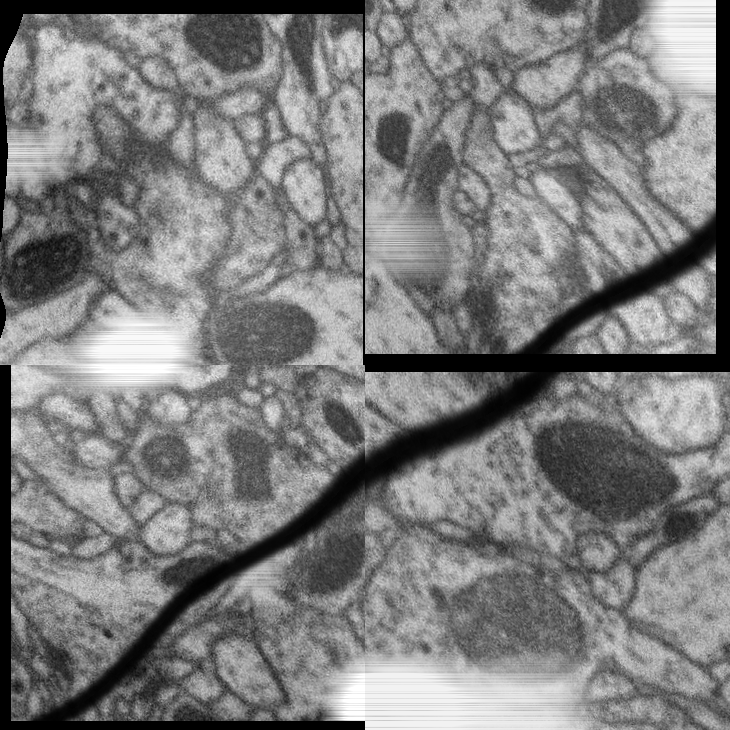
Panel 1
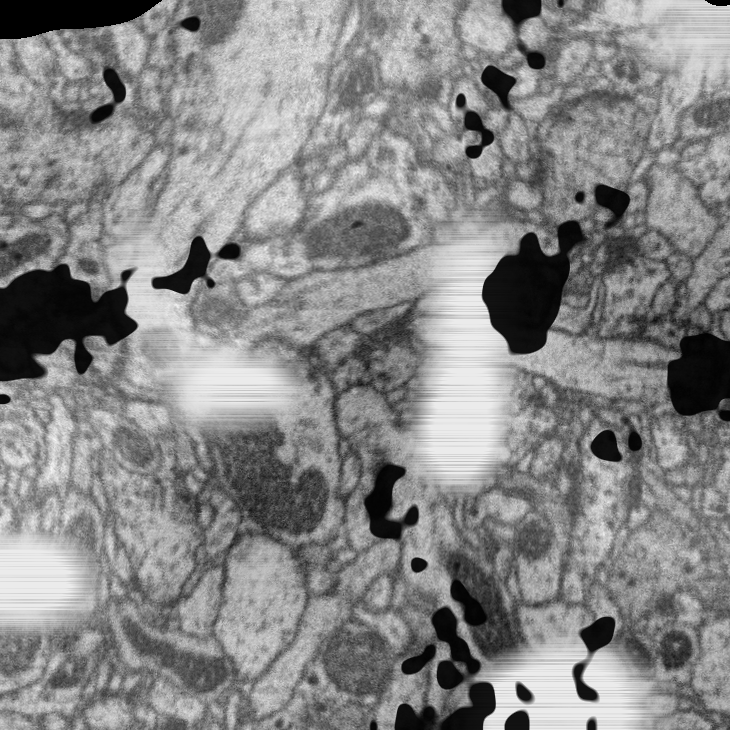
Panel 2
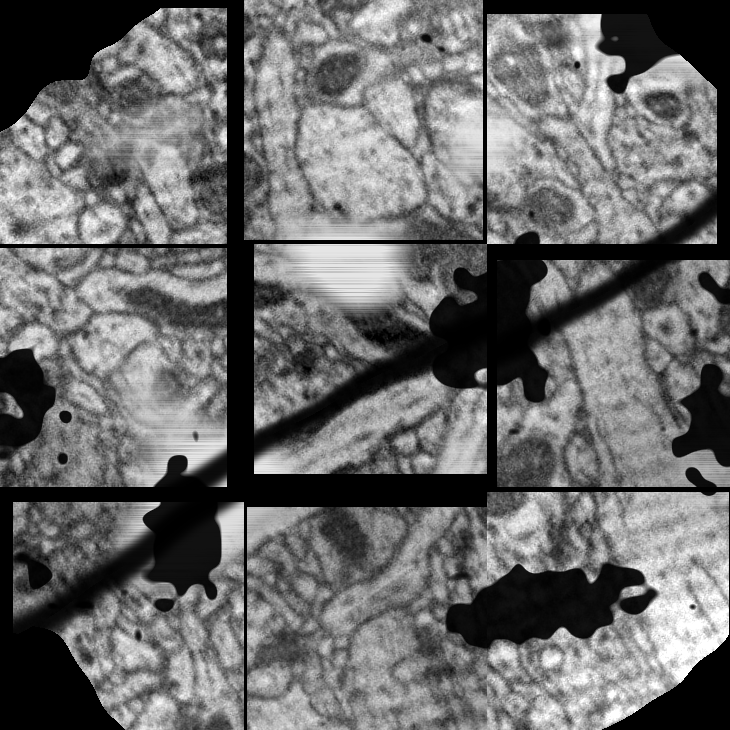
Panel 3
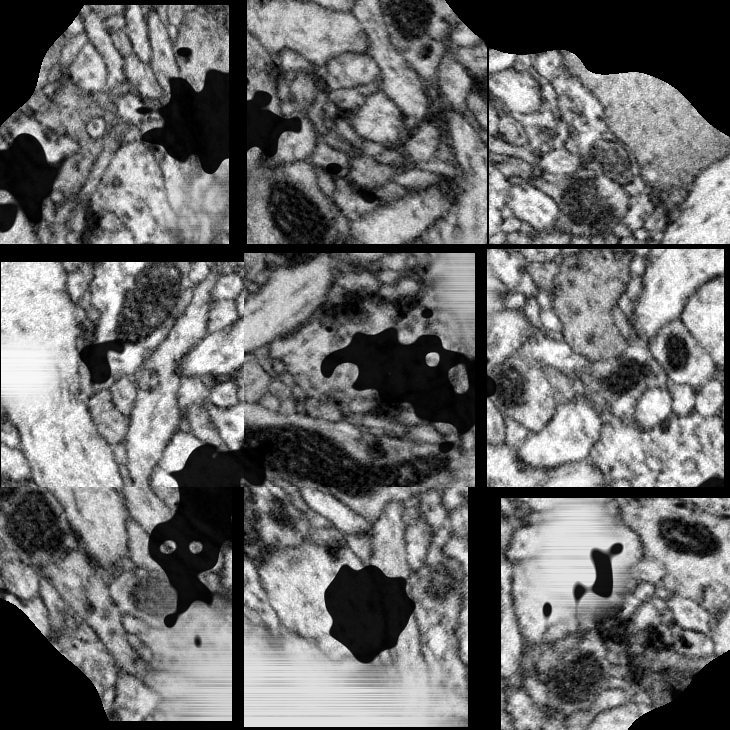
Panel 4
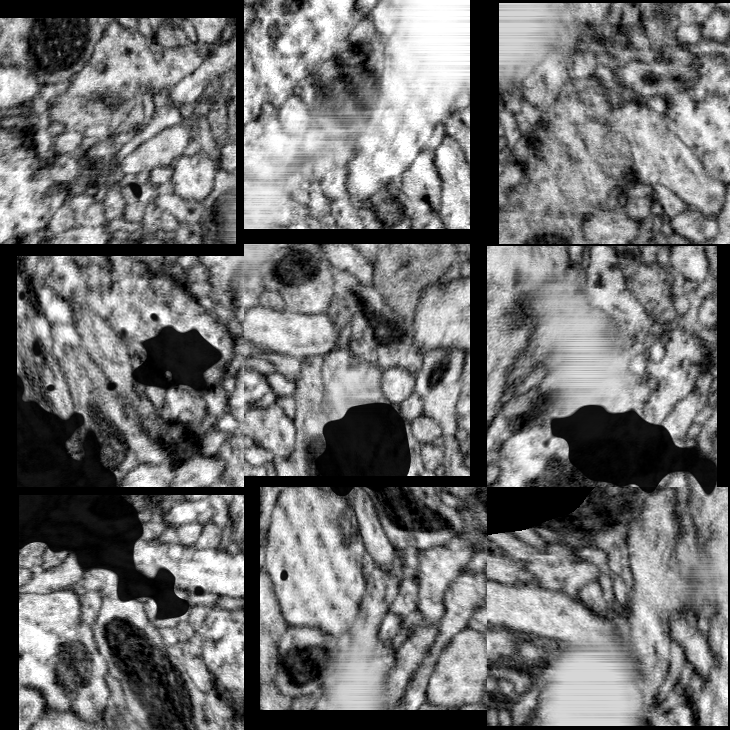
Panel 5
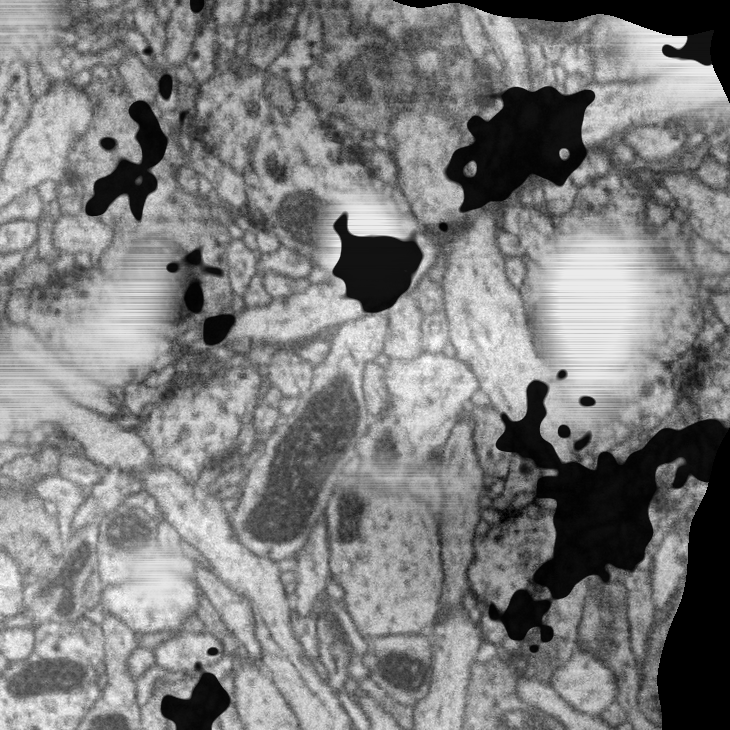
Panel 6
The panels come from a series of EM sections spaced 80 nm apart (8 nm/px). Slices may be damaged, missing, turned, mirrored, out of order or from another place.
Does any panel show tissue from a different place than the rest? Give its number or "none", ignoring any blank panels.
1

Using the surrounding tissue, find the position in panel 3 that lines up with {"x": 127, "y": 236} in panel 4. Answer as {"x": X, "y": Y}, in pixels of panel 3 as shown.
{"x": 519, "y": 532}

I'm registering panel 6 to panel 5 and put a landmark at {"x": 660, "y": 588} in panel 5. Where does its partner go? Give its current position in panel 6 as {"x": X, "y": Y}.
{"x": 511, "y": 80}

